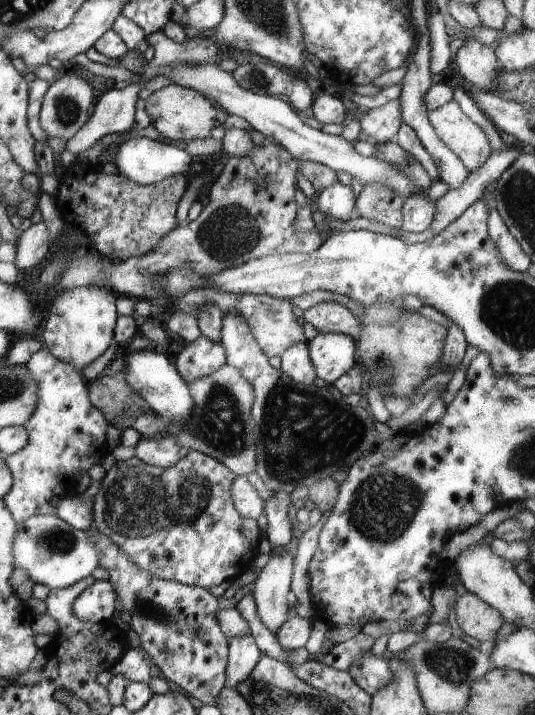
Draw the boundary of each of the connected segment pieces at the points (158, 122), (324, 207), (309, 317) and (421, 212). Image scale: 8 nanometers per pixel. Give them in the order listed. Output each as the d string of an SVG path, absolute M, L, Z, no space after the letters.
M174 84L152 91L145 103L151 125L173 144L180 144L192 138L206 138L210 136L210 131L215 126L222 125L224 121L220 110L216 109L205 96Z
M336 181L317 194L314 208L326 212L332 218L347 221L353 218L355 198L356 195L351 186Z
M323 302L300 313L302 321L310 322L318 333L340 333L358 340L363 331L360 318L337 302Z
M414 193L403 200L403 225L406 232L424 232L435 213L435 202L428 194Z

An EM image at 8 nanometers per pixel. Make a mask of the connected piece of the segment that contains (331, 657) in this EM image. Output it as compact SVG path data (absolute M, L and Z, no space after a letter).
M360 631L351 639L341 640L330 650L326 650L322 663L339 671L348 671L349 664L358 658L362 653L370 653L375 639L368 634Z

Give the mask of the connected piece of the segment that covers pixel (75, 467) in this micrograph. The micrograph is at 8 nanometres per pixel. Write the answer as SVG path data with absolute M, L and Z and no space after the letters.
M46 346L35 352L25 365L38 383L39 396L35 411L23 426L29 438L26 446L17 453L8 455L5 461L12 473L13 485L3 501L16 523L32 515L54 515L60 500L76 494L74 474L86 472L95 464L101 464L110 452L110 446L107 444L109 422L98 408L92 406L88 382L84 376L70 363L57 359Z

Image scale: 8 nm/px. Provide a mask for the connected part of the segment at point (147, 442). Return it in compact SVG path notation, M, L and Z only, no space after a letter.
M142 439L134 446L134 454L142 462L155 467L169 467L177 463L181 457L180 448L175 439Z

